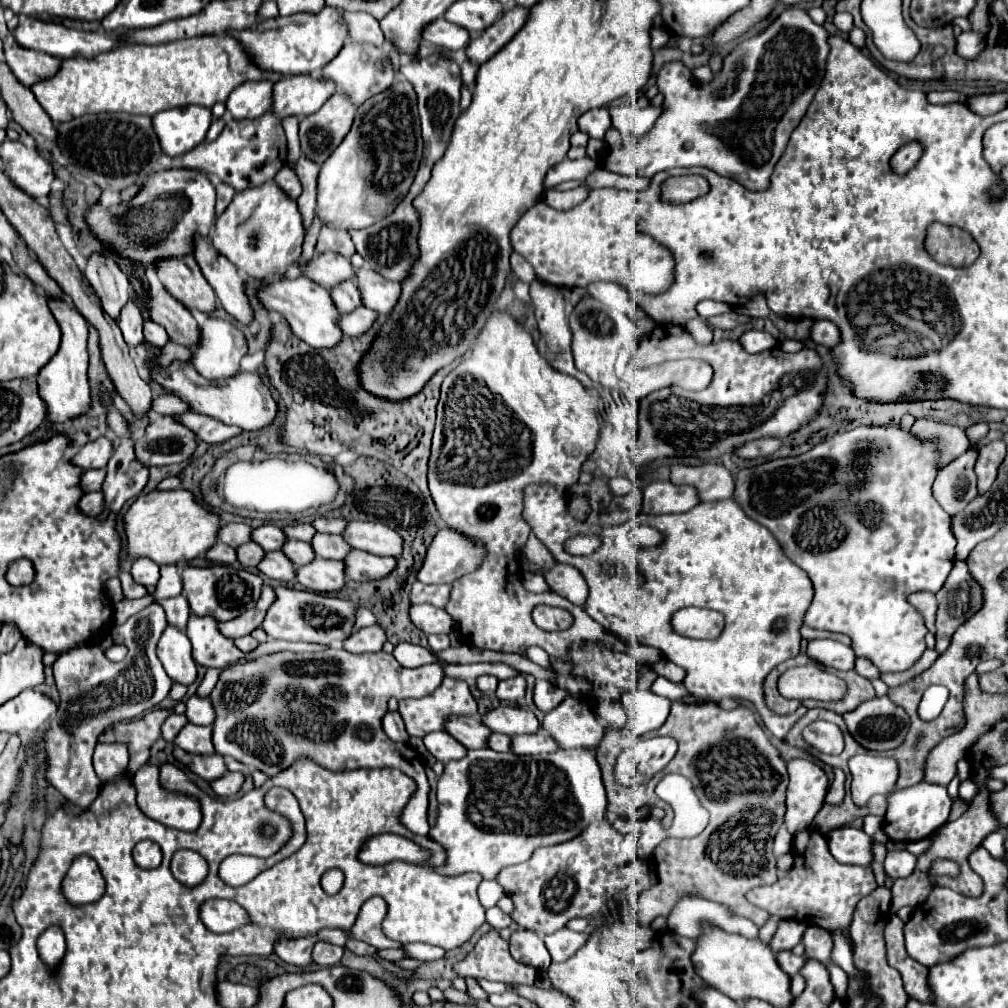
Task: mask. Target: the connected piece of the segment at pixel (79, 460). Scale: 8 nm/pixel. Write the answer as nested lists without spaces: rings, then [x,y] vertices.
[[[97,438],[93,442],[87,442],[75,456],[73,456],[73,464],[83,466],[85,470],[89,468],[105,468],[111,454],[113,454],[115,446],[109,438]]]

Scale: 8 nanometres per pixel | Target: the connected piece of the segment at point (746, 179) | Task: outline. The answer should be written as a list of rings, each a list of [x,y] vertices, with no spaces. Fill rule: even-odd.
[[[789,8],[765,32],[741,42],[723,60],[721,74],[715,76],[713,82],[709,84],[699,84],[693,78],[691,70],[681,62],[665,64],[657,76],[657,88],[665,96],[663,116],[657,120],[655,128],[647,132],[647,136],[643,136],[643,140],[631,142],[625,138],[623,146],[611,148],[603,166],[617,174],[631,176],[637,172],[637,176],[647,176],[647,178],[677,166],[707,166],[719,172],[721,176],[741,182],[745,188],[767,188],[773,168],[781,158],[781,154],[785,152],[791,132],[801,122],[815,92],[819,90],[829,56],[827,38],[829,32],[823,26],[815,24],[805,10]],[[733,80],[735,80],[733,94],[715,96],[717,90],[727,88]]]

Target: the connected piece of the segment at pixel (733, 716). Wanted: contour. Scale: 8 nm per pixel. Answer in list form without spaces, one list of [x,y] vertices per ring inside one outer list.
[[[675,702],[667,722],[661,726],[661,734],[673,736],[679,742],[677,756],[669,762],[669,768],[659,772],[643,786],[625,788],[613,780],[611,784],[605,784],[611,812],[617,816],[627,816],[627,804],[661,806],[667,812],[663,818],[663,828],[669,828],[673,820],[673,808],[659,800],[653,790],[661,776],[677,772],[693,780],[695,794],[699,796],[699,802],[707,806],[711,818],[699,836],[687,840],[665,838],[655,848],[659,882],[637,898],[635,910],[639,912],[639,920],[649,924],[659,914],[669,916],[679,898],[699,896],[727,906],[735,916],[749,918],[761,928],[769,920],[769,914],[747,904],[743,896],[749,888],[773,884],[777,880],[773,840],[787,810],[785,792],[789,774],[785,762],[781,760],[777,748],[769,742],[767,732],[757,724],[755,714],[745,706],[727,712],[715,702]]]

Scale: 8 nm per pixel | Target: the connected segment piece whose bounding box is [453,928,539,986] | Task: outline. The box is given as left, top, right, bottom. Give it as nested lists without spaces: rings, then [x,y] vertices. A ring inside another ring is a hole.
[[[489,930],[483,934],[475,948],[459,962],[453,964],[453,970],[465,978],[485,978],[497,982],[511,982],[511,984],[527,984],[533,986],[539,972],[523,962],[517,962],[509,954],[509,942],[499,936],[499,930]]]

